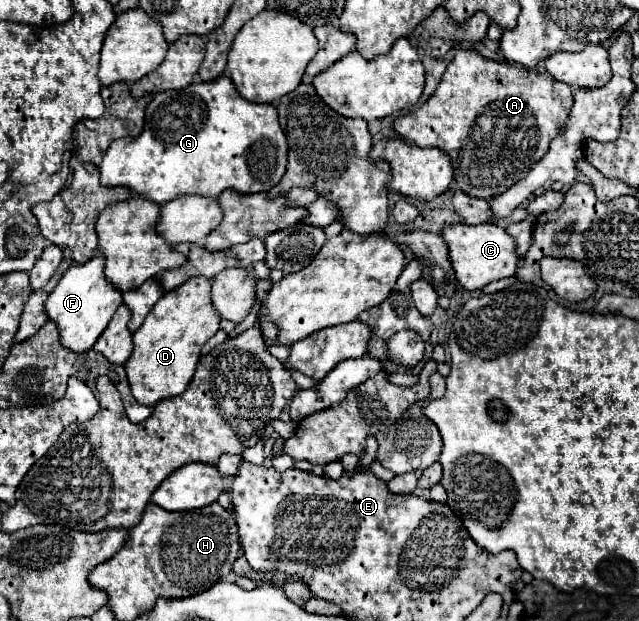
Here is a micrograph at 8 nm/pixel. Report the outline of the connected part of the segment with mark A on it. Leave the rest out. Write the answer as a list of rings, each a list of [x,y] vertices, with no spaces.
[[[473,49],[455,53],[435,93],[415,111],[393,121],[395,131],[419,145],[443,149],[453,163],[455,187],[489,199],[523,179],[543,159],[573,107],[573,91],[563,81],[485,59]]]

